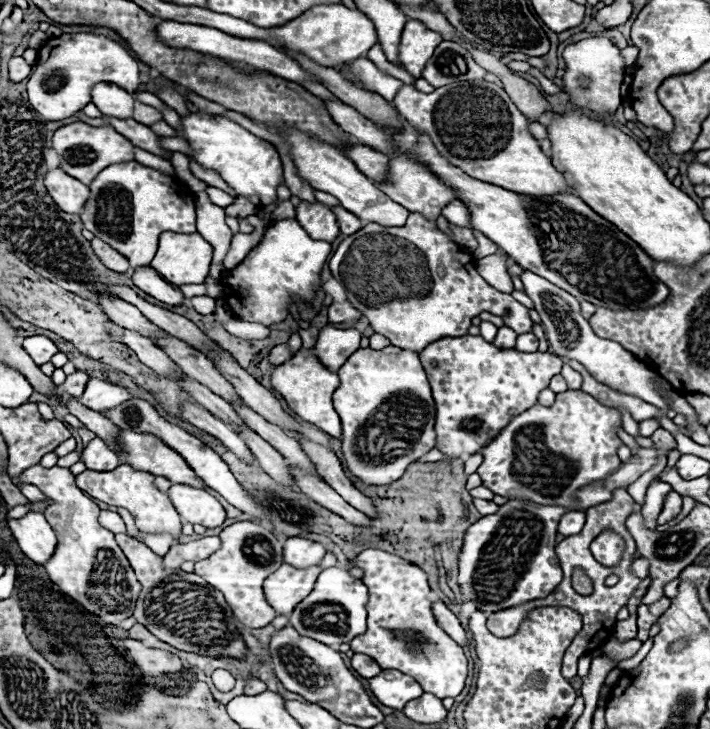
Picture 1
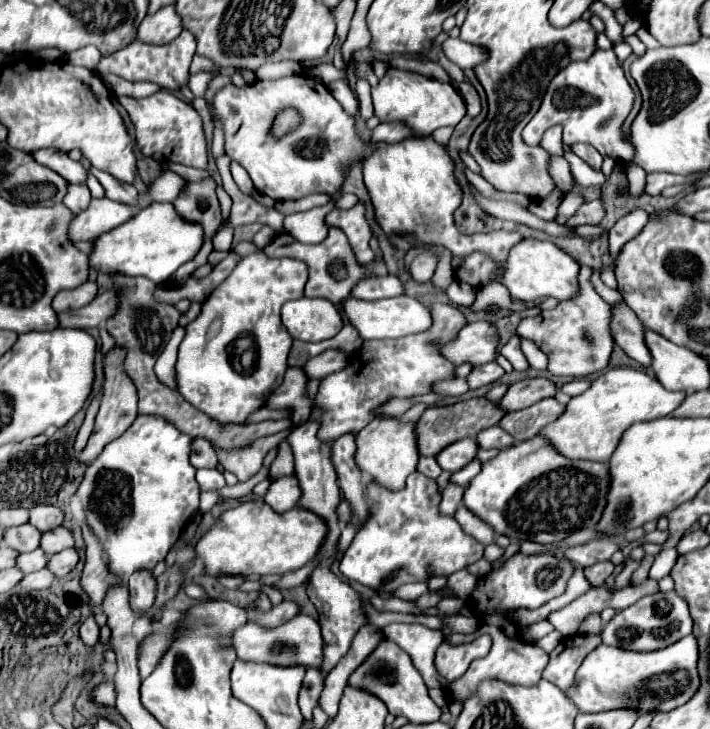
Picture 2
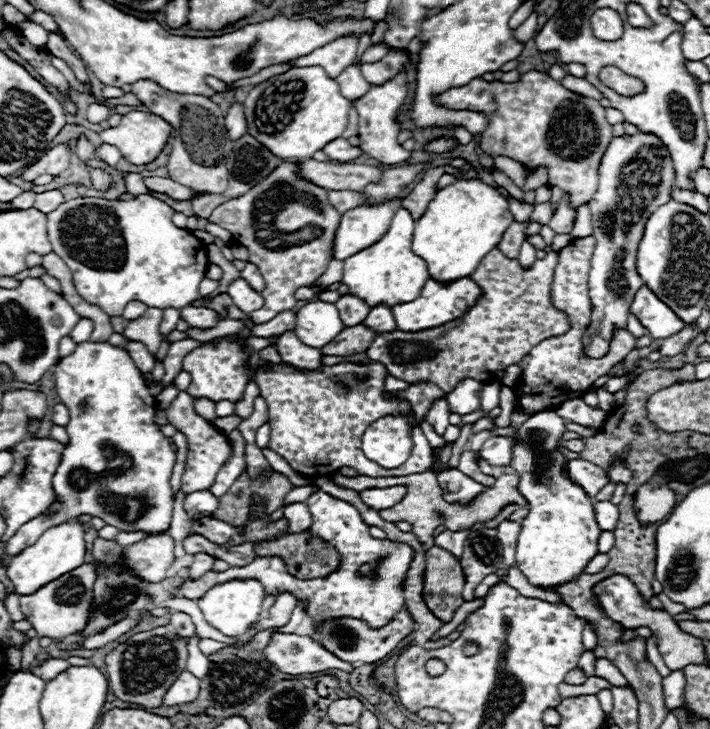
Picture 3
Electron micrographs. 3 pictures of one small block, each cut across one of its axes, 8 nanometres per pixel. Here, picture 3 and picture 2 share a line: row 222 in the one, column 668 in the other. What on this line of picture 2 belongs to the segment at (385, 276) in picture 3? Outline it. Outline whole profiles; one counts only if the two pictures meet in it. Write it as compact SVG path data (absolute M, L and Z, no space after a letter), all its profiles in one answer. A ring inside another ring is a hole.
M610 368L604 374L600 374L584 394L574 396L568 402L566 412L556 422L552 422L548 428L544 428L540 434L552 440L556 450L560 450L560 454L572 460L608 462L622 434L632 424L668 416L682 404L684 398L686 398L684 390L670 392L654 376L646 374L644 370Z

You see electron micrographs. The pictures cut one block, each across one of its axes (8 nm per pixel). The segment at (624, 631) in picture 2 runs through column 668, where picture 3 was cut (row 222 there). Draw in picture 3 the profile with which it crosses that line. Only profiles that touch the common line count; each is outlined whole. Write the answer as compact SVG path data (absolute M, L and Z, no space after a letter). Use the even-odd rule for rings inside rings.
M634 134L612 138L598 170L598 190L590 202L596 250L590 260L588 292L592 300L592 322L584 334L584 352L602 358L610 350L616 328L628 326L628 312L634 294L642 288L636 274L636 250L650 214L670 200L674 186L674 164L666 146L654 134Z

